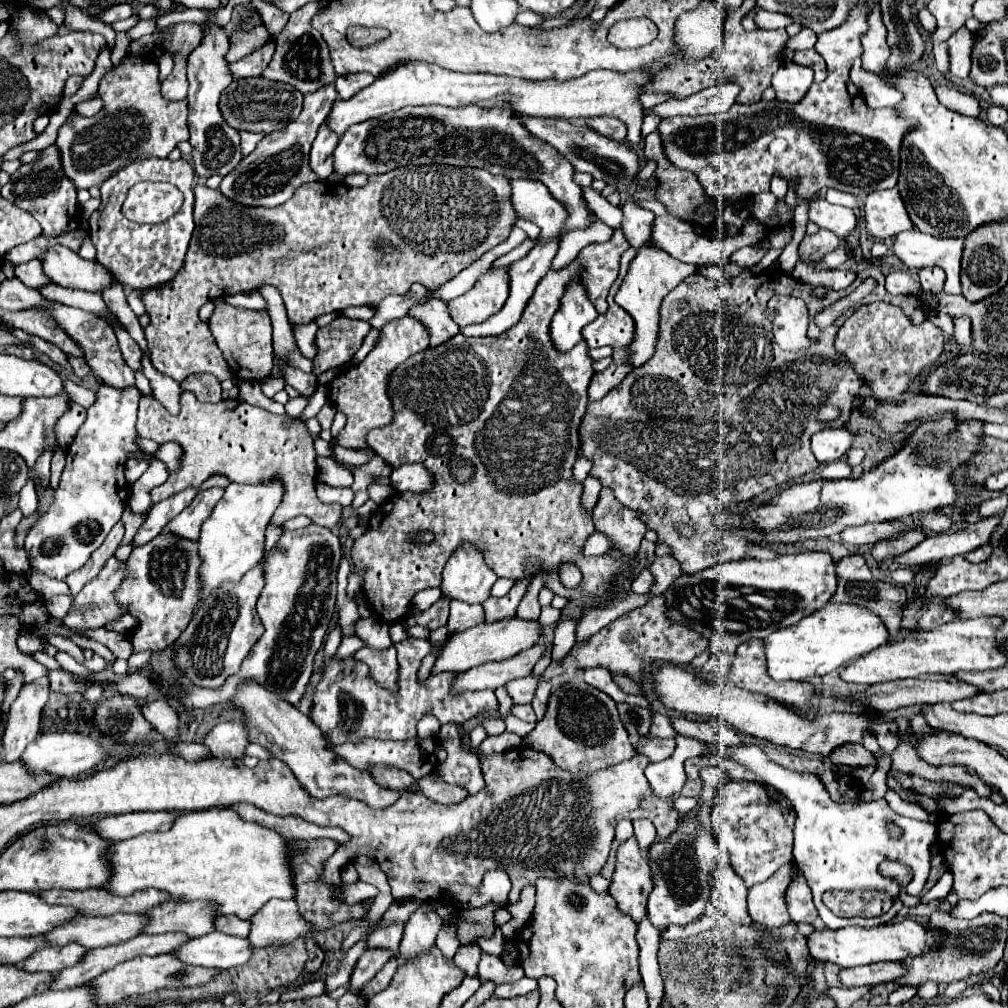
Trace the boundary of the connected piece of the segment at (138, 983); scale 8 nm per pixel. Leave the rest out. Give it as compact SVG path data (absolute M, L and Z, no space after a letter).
M160 954L160 956L138 956L134 960L122 962L116 968L104 972L102 976L94 978L90 984L94 986L96 1002L98 1004L120 1004L130 996L148 994L162 988L182 988L182 986L202 986L214 980L220 974L218 968L198 968L192 964L178 964L174 956Z

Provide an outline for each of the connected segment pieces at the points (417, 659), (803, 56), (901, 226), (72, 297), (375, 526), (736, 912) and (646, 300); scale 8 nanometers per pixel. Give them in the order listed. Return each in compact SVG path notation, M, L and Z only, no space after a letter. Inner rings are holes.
M406 638L398 644L394 644L398 650L398 664L400 664L400 692L390 694L384 688L378 688L368 678L368 668L364 664L358 664L350 658L338 662L334 658L328 658L324 662L322 678L316 684L314 694L314 710L312 710L312 722L328 734L332 744L342 742L358 742L362 738L380 738L380 740L410 740L417 736L416 726L418 720L426 714L432 714L440 720L440 724L454 722L462 726L468 718L476 716L480 710L490 710L496 714L498 702L492 690L480 690L480 692L462 692L462 696L454 696L450 692L450 684L454 682L456 672L440 672L430 674L424 682L418 680L418 668L420 662L436 650L442 652L442 646L446 646L446 640L438 646L434 646L430 640L422 638Z
M814 48L796 52L794 62L814 68L814 82L822 82L826 78L826 62L822 60L822 56Z
M896 188L874 192L866 198L864 222L866 222L866 230L876 240L884 240L884 232L914 230L914 224Z
M48 284L40 290L40 294L48 300L58 300L62 304L68 304L68 306L78 306L82 310L88 310L90 314L96 314L100 318L106 318L108 316L108 310L106 310L106 304L102 300L100 294L90 294L90 292L84 292L84 290L68 290L68 288L60 288L56 284Z
M616 228L610 242L588 244L580 250L572 264L562 270L550 270L550 274L538 282L532 298L528 300L526 314L522 314L520 322L504 334L486 338L466 338L458 334L446 344L414 354L392 372L388 392L394 402L394 422L386 428L372 430L368 434L368 444L390 466L412 462L424 464L432 472L434 484L422 494L402 493L400 497L406 510L402 508L402 500L387 500L378 506L370 518L368 532L352 546L354 568L358 568L364 578L364 596L380 620L396 622L404 618L410 612L410 600L416 592L440 586L446 560L456 546L466 540L484 550L486 564L498 576L506 576L510 580L526 576L524 560L542 560L540 572L546 574L544 586L548 586L554 594L578 602L582 608L598 608L602 604L602 596L610 590L614 580L632 570L630 560L616 560L608 554L592 558L582 554L584 542L594 534L594 522L590 520L592 510L582 506L582 484L572 478L572 466L580 450L578 428L586 414L588 384L594 370L586 342L580 342L580 346L562 354L556 352L548 340L550 320L560 308L560 300L574 278L582 282L597 312L604 314L607 311L610 286L618 276L620 256L628 246L630 244L624 238L622 228ZM422 532L430 532L434 540L430 544L418 542L416 538ZM562 562L574 562L580 568L584 580L576 588L566 588L560 582L556 568Z
M732 866L712 874L710 882L712 882L710 894L718 910L722 910L734 924L748 926L750 924L750 916L746 908L748 888L746 884L742 884L742 878L738 878L738 874L732 872ZM716 892L718 892L718 900L716 900Z
M644 246L638 250L636 258L630 264L630 270L618 290L618 294L614 296L616 304L622 306L626 312L630 312L630 316L634 318L634 340L628 346L628 364L640 366L646 360L650 360L650 356L654 356L654 348L658 342L658 324L660 324L660 304L662 298L680 284L680 280L684 280L686 276L694 274L696 266L692 264L682 264L678 260L674 260L672 256L668 256L666 252L652 248L652 246Z

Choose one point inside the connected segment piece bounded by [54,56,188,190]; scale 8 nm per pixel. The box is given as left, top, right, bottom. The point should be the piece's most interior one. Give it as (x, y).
(136, 122)

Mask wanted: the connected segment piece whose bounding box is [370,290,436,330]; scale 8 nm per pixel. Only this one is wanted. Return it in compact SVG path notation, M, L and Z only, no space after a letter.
M430 290L424 298L414 298L414 296L410 296L410 294L384 298L384 300L378 304L376 314L370 318L370 326L380 330L386 322L390 322L390 320L394 320L394 318L402 318L402 316L406 316L412 308L422 306L422 304L434 300L434 292L436 292L436 290Z

